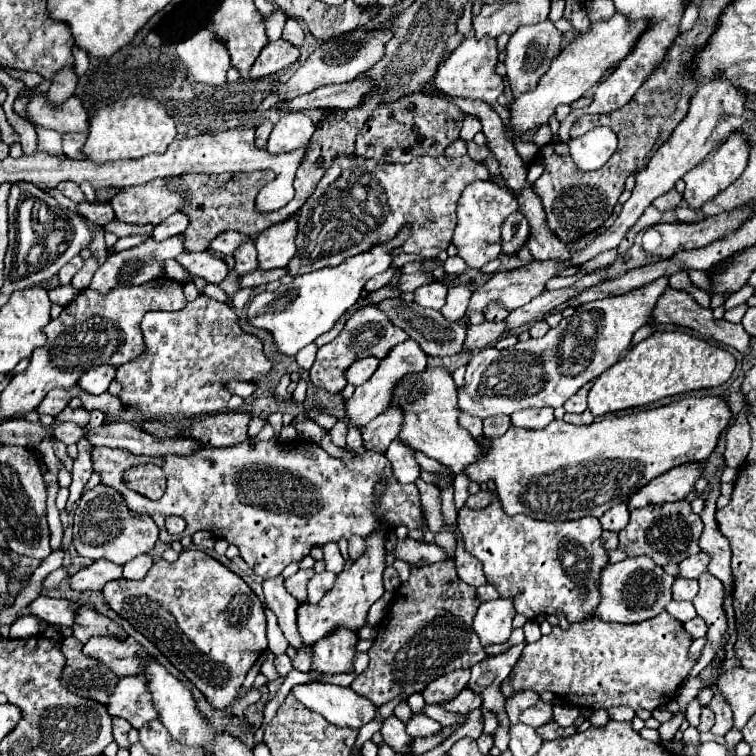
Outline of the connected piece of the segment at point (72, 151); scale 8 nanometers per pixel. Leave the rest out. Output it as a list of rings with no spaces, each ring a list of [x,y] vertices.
[[[81,132],[63,134],[63,152],[65,152],[65,156],[75,158],[75,160],[83,160],[81,146],[85,144],[85,138],[87,138],[85,132],[83,132],[83,134],[81,134]]]

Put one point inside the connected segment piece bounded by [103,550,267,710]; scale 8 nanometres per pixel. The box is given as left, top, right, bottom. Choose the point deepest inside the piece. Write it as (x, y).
(203, 617)

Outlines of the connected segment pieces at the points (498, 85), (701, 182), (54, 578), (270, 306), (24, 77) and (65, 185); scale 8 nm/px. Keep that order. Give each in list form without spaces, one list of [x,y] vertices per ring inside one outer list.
[[[485,36],[481,40],[477,40],[477,38],[463,40],[451,52],[451,56],[439,66],[435,80],[433,80],[433,86],[441,96],[447,96],[447,98],[471,98],[471,100],[483,100],[483,102],[491,104],[502,119],[503,125],[509,126],[508,109],[497,104],[497,98],[501,96],[505,82],[495,72],[495,64],[497,64],[497,40],[495,38]]]
[[[731,132],[731,136],[719,144],[717,148],[713,148],[713,152],[707,154],[707,158],[703,162],[699,162],[693,170],[689,170],[683,180],[685,180],[685,192],[683,192],[683,200],[689,204],[689,208],[703,208],[703,204],[711,202],[717,192],[721,192],[723,188],[727,188],[729,184],[733,184],[743,168],[747,166],[747,158],[749,158],[749,142],[747,142],[747,134],[745,132]]]
[[[57,568],[55,572],[51,572],[51,574],[43,580],[43,588],[45,588],[45,590],[55,590],[55,588],[59,588],[59,584],[65,580],[65,576],[67,576],[65,568]]]
[[[411,224],[403,226],[403,230],[389,244],[377,244],[375,248],[361,252],[359,256],[347,258],[335,268],[323,268],[317,272],[295,276],[289,284],[281,284],[277,292],[257,294],[247,310],[251,326],[269,330],[275,336],[277,352],[295,356],[303,346],[311,344],[317,336],[333,328],[333,324],[345,314],[345,310],[349,310],[363,296],[365,284],[375,274],[383,274],[391,268],[393,250],[399,248],[399,244],[403,244],[407,236],[411,236]]]
[[[6,69],[6,72],[13,78],[24,82],[26,86],[35,87],[39,85],[44,78],[37,73],[22,71],[17,69]]]
[[[61,182],[61,184],[57,186],[57,190],[59,190],[63,196],[71,198],[73,202],[83,202],[83,200],[85,200],[83,192],[79,190],[79,186],[77,186],[75,182]]]

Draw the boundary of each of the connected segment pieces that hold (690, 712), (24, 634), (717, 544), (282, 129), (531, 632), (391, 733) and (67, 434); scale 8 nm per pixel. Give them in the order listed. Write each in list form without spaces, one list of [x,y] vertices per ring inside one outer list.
[[[695,696],[689,704],[687,704],[687,710],[685,710],[685,716],[687,716],[687,720],[689,720],[689,724],[691,726],[697,726],[699,724],[699,714],[701,714],[701,704],[699,704],[699,698]]]
[[[27,614],[23,618],[19,618],[13,626],[11,626],[11,638],[33,638],[39,632],[39,618]]]
[[[719,484],[709,492],[705,510],[701,512],[701,520],[705,524],[699,546],[703,552],[711,554],[711,564],[709,572],[717,576],[723,584],[731,586],[733,576],[731,576],[731,548],[729,540],[719,532],[717,520],[715,520],[715,502],[719,498]]]
[[[303,112],[285,114],[273,128],[267,144],[267,152],[281,154],[281,152],[295,152],[309,144],[315,132],[315,124]]]
[[[525,622],[523,632],[525,632],[525,642],[537,642],[541,638],[541,630],[537,622]]]
[[[389,716],[389,718],[379,718],[381,720],[381,734],[383,734],[383,740],[397,752],[403,752],[407,754],[409,750],[409,742],[411,742],[411,736],[405,734],[405,724],[397,718],[397,716]]]
[[[63,422],[63,424],[59,424],[59,426],[55,428],[55,434],[53,434],[53,438],[63,440],[67,446],[69,446],[69,444],[75,444],[81,436],[83,436],[83,430],[81,430],[77,424],[73,424],[73,422]]]

